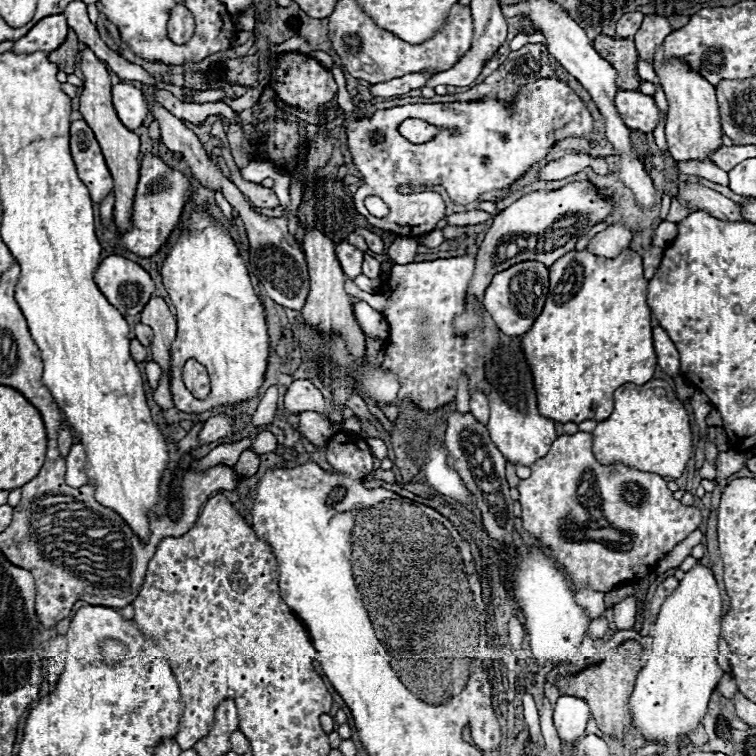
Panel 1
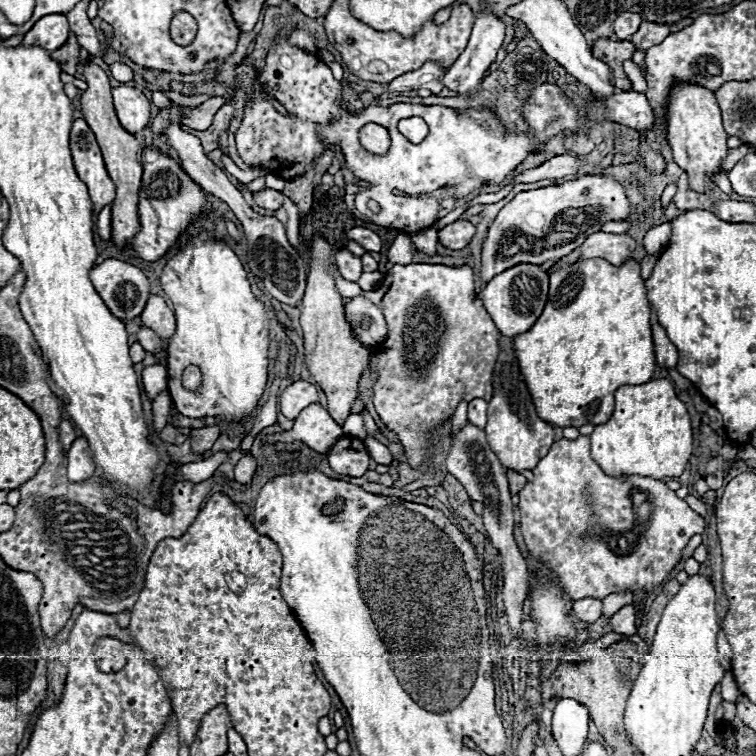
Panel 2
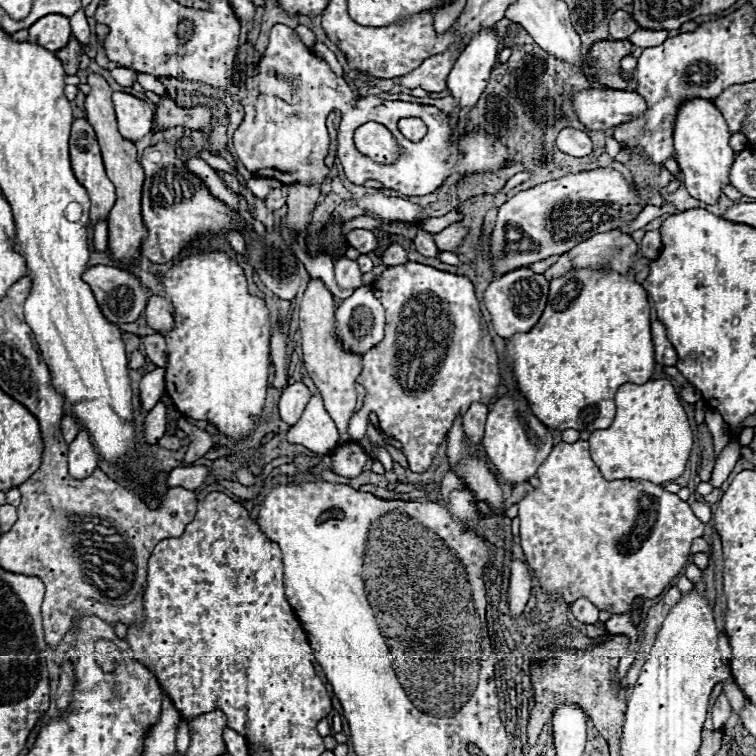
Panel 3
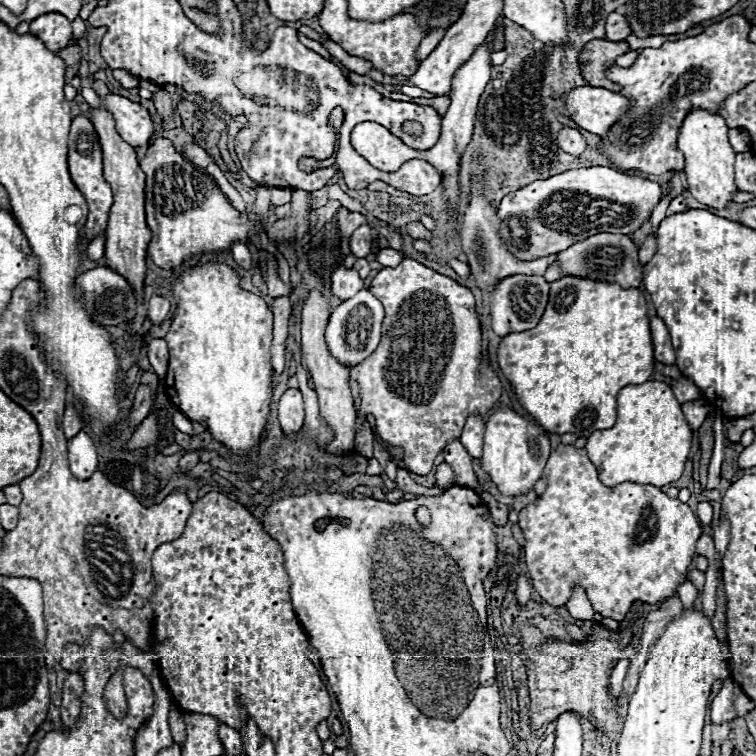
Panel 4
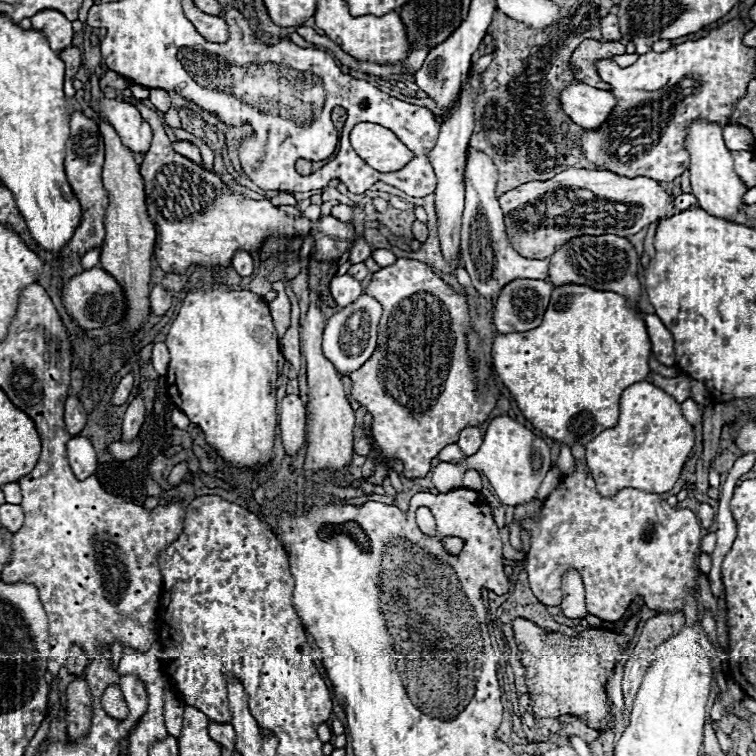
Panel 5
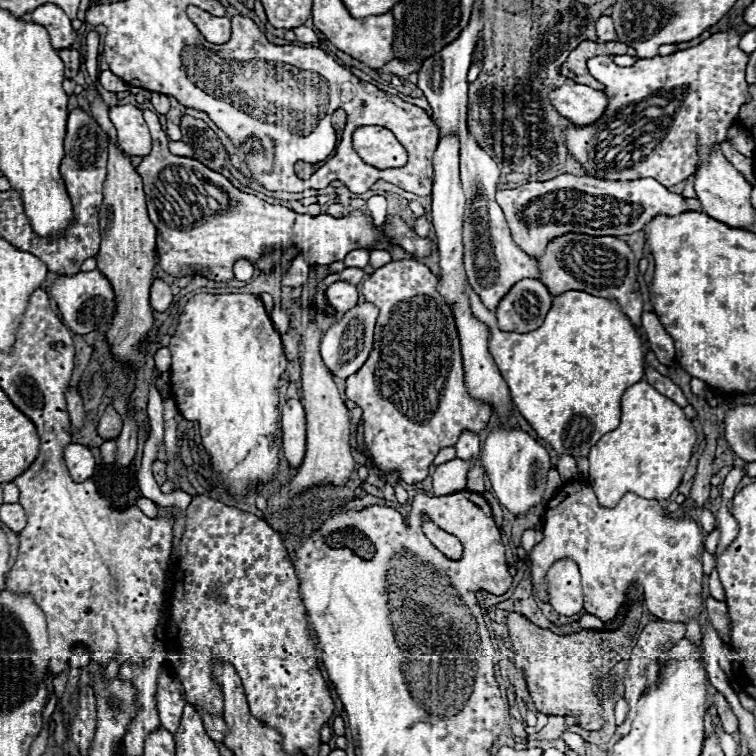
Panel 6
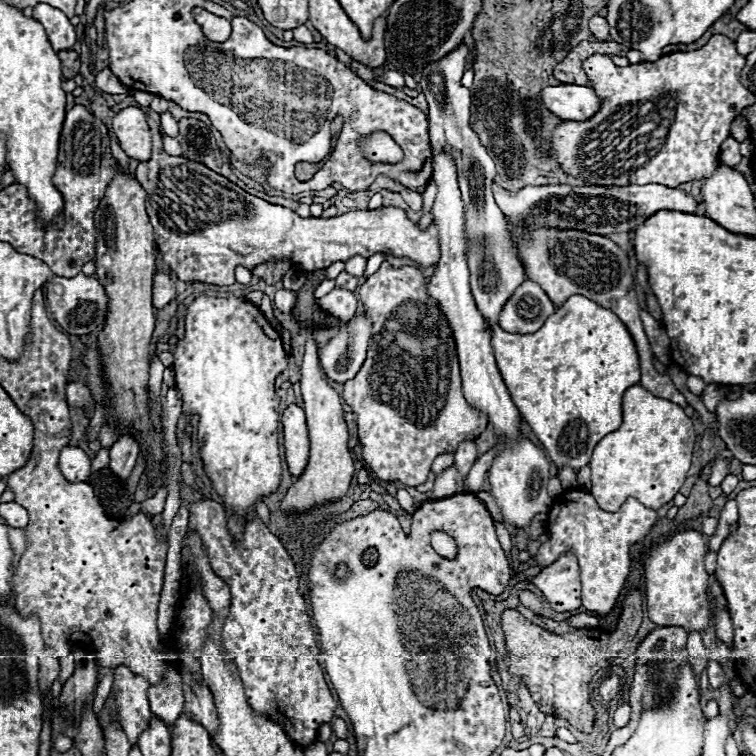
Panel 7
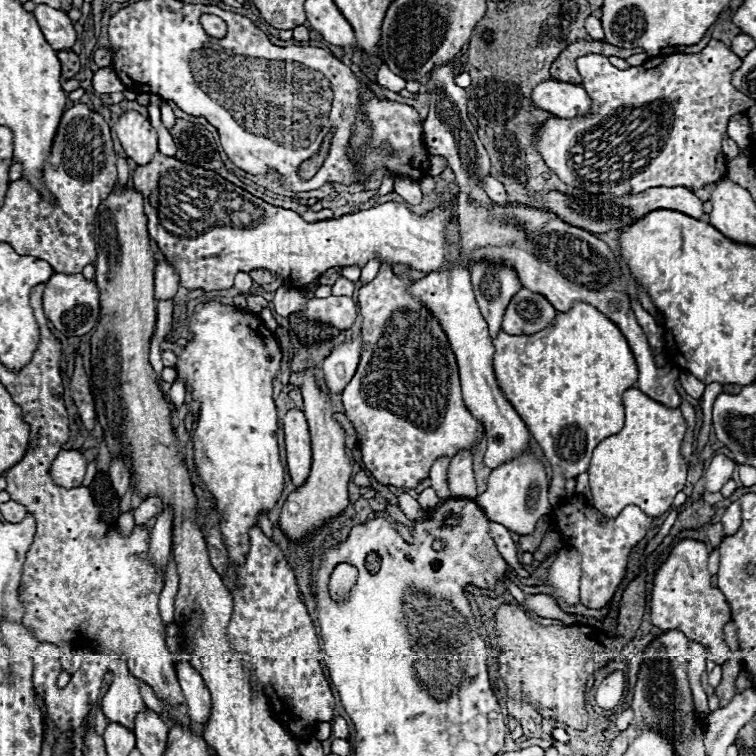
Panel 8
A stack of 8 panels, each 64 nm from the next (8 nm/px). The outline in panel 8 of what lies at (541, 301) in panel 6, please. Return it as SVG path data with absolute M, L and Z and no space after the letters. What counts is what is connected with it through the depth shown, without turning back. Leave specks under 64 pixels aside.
M522 288L512 298L506 310L502 330L516 336L536 334L546 326L550 326L554 318L556 318L556 310L552 308L552 304L548 304L548 300L544 300L544 296Z

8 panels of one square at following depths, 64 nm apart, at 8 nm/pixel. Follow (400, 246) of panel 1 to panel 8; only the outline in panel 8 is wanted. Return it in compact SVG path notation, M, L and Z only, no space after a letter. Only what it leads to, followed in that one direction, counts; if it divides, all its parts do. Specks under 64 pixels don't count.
M378 260L368 262L368 264L362 268L362 272L360 272L360 284L368 284L368 282L372 282L372 280L376 278L376 274L378 274L378 268L380 268Z

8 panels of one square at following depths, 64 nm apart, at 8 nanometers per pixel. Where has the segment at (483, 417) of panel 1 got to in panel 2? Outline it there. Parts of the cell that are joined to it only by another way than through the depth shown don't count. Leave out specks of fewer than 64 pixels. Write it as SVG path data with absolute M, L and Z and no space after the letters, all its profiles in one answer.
M472 400L468 404L468 422L474 424L476 428L484 428L486 426L486 408L488 408L488 402L486 400Z

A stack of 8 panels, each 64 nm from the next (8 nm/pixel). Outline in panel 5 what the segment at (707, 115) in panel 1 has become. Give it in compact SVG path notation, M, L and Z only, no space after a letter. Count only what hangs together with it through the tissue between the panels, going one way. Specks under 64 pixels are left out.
M702 120L692 122L692 128L690 128L690 134L686 140L686 150L690 152L692 190L700 202L700 208L716 218L724 218L724 220L734 222L734 216L744 212L744 208L746 208L744 194L748 192L748 188L734 172L730 150L726 148L724 138L722 138L722 126L704 124Z

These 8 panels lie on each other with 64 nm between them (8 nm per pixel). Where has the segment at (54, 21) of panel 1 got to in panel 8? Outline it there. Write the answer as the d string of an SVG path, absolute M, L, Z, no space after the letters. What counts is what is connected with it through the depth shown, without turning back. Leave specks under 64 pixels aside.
M38 4L34 16L48 40L48 44L60 52L60 48L72 48L76 42L76 32L72 28L72 20L66 12L54 10L46 4Z

